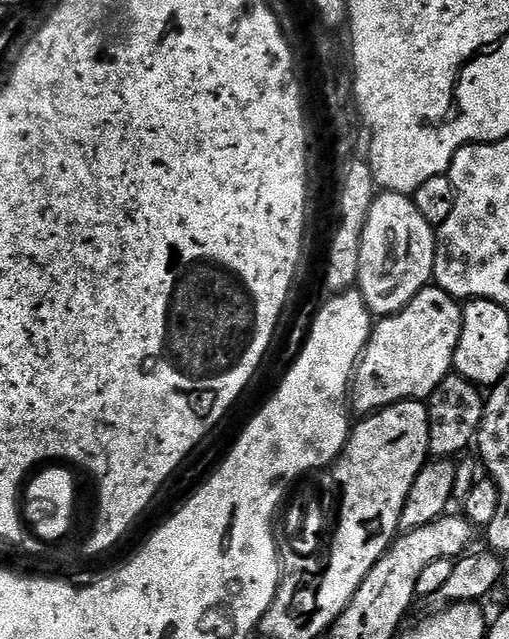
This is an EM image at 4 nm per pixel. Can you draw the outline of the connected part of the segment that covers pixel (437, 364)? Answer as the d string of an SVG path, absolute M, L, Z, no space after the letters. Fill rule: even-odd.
M428 287L392 313L395 314L384 321L374 322L367 350L359 358L353 374L353 409L356 414L370 415L399 401L430 398L455 364L463 322L463 305L456 298L438 287Z

